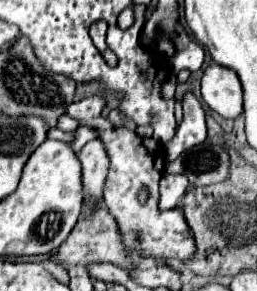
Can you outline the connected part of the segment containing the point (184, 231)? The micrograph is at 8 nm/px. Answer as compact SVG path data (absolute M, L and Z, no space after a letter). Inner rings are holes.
M96 93L92 97L84 99L84 101L72 103L66 113L70 117L78 119L82 125L92 125L92 127L100 129L100 139L104 141L108 157L110 157L110 171L108 171L103 188L103 203L110 209L110 213L116 217L118 227L122 229L122 239L126 241L126 247L134 249L136 253L142 253L144 257L162 257L162 259L186 261L188 257L194 255L194 239L190 235L190 227L186 225L186 219L182 217L182 211L180 209L172 209L172 211L162 213L162 215L158 213L158 181L162 177L162 159L164 159L158 149L164 149L164 147L158 141L154 141L154 139L140 139L134 131L130 131L126 127L114 127L110 121L106 121L102 117L104 105L106 105L104 93ZM140 189L148 191L148 199L146 201L138 199Z

